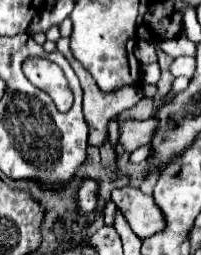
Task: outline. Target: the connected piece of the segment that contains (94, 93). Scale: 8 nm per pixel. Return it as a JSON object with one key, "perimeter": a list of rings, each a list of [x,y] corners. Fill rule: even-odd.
{"perimeter":[[[60,38],[58,50],[64,54],[64,58],[74,68],[74,72],[82,84],[82,90],[84,90],[84,118],[88,124],[88,144],[100,148],[108,138],[108,128],[106,128],[108,120],[112,116],[116,116],[118,112],[132,108],[144,96],[144,88],[126,86],[126,88],[110,92],[110,94],[102,92],[98,88],[98,84],[94,84],[94,78],[90,76],[90,72],[86,68],[82,68],[82,64],[78,64],[78,60],[74,60],[74,56],[70,52],[70,40]]]}

